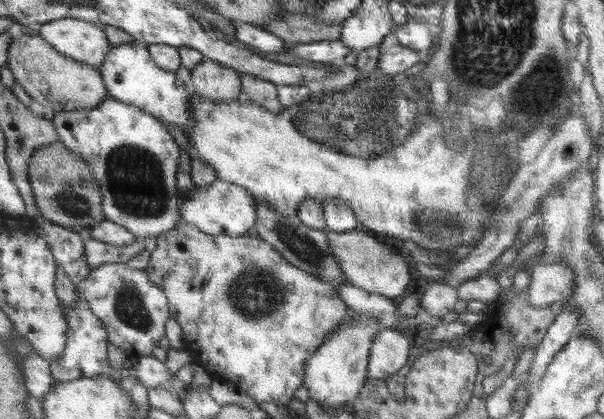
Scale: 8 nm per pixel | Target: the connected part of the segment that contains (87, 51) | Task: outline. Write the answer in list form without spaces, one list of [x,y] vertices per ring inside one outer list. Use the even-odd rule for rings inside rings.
[[[61,18],[39,26],[40,35],[64,55],[103,68],[115,45],[104,26],[79,18]]]

